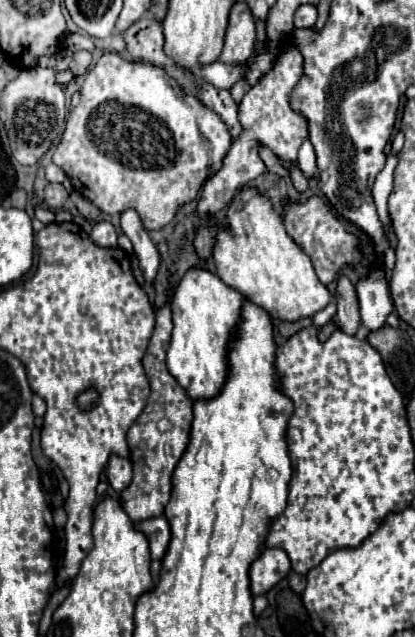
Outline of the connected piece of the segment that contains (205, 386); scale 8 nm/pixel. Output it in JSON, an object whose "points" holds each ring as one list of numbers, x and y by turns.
{"points":[[202,265,190,267,180,279,172,299,172,341,168,347,168,371,192,399,210,399,224,385,228,363,226,345,238,325,242,295]]}

